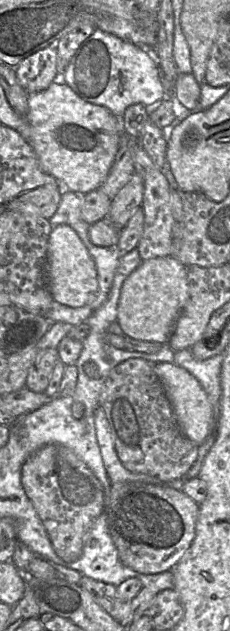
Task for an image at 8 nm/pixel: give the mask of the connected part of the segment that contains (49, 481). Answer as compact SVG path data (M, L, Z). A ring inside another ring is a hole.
M53 443L41 447L25 461L21 483L56 554L65 563L76 561L81 556L86 533L105 511L105 494L100 481L72 450Z

